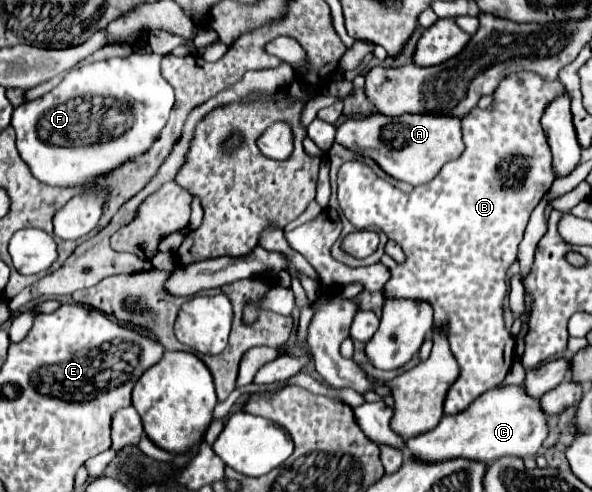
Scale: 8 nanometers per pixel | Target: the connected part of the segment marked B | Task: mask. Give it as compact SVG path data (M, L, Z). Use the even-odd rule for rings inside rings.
M517 72L507 76L495 90L493 102L487 110L473 108L463 118L465 152L457 160L447 162L431 182L417 186L411 192L411 196L399 192L389 182L377 178L365 164L357 160L345 162L339 170L337 178L339 204L345 218L355 228L367 228L367 226L381 228L389 240L395 240L403 248L407 256L403 264L398 264L390 256L383 255L381 262L391 270L391 278L383 286L381 294L385 298L411 298L429 302L433 306L433 330L445 328L445 338L449 340L451 354L459 364L459 376L447 390L443 402L445 414L457 414L465 410L477 396L503 382L515 360L515 340L511 332L505 328L503 320L503 298L507 296L507 272L511 264L517 262L519 242L523 240L523 232L527 228L533 208L547 194L547 190L555 180L555 172L551 170L551 150L545 142L545 134L539 120L543 116L545 106L563 90L565 86L559 80L545 82L533 72ZM517 154L525 156L527 160L521 184L503 186L503 178L499 174L499 162L503 158Z

